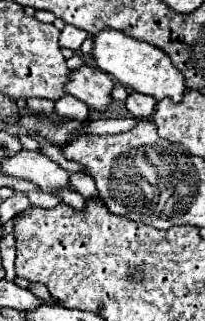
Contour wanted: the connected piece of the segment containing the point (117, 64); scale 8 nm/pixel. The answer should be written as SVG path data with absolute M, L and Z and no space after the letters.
M103 30L97 34L97 48L93 48L93 58L95 58L97 66L103 72L107 72L109 76L115 76L115 80L119 84L123 84L135 92L153 96L155 100L171 98L177 104L177 102L181 102L181 98L187 90L183 74L171 64L169 56L163 50L159 50L147 42L133 40L119 30Z

